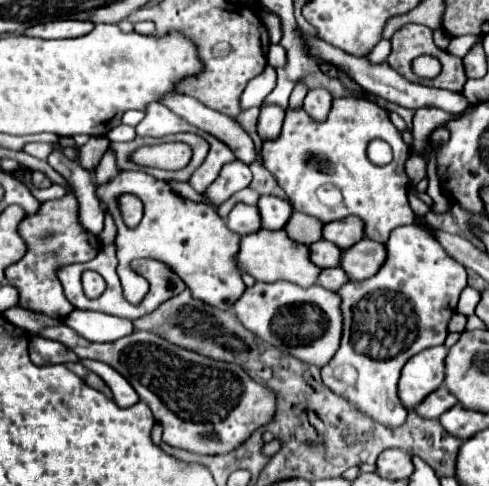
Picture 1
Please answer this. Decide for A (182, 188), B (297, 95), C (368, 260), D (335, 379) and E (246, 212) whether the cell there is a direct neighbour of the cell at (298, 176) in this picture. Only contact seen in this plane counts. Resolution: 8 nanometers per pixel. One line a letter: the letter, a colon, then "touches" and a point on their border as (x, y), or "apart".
A: apart
B: touches (293, 109)
C: touches (374, 240)
D: touches (399, 226)
E: apart

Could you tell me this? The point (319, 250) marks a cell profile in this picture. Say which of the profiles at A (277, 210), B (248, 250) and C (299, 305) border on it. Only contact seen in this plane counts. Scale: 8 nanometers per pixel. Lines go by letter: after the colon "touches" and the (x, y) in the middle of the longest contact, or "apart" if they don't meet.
A: apart
B: touches (310, 260)
C: apart

